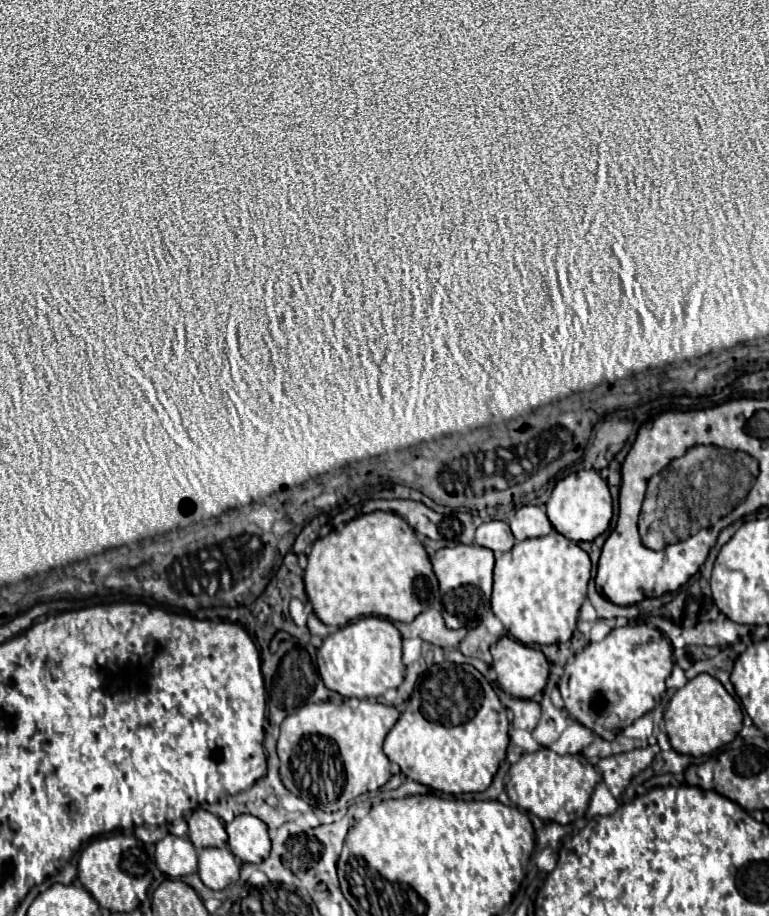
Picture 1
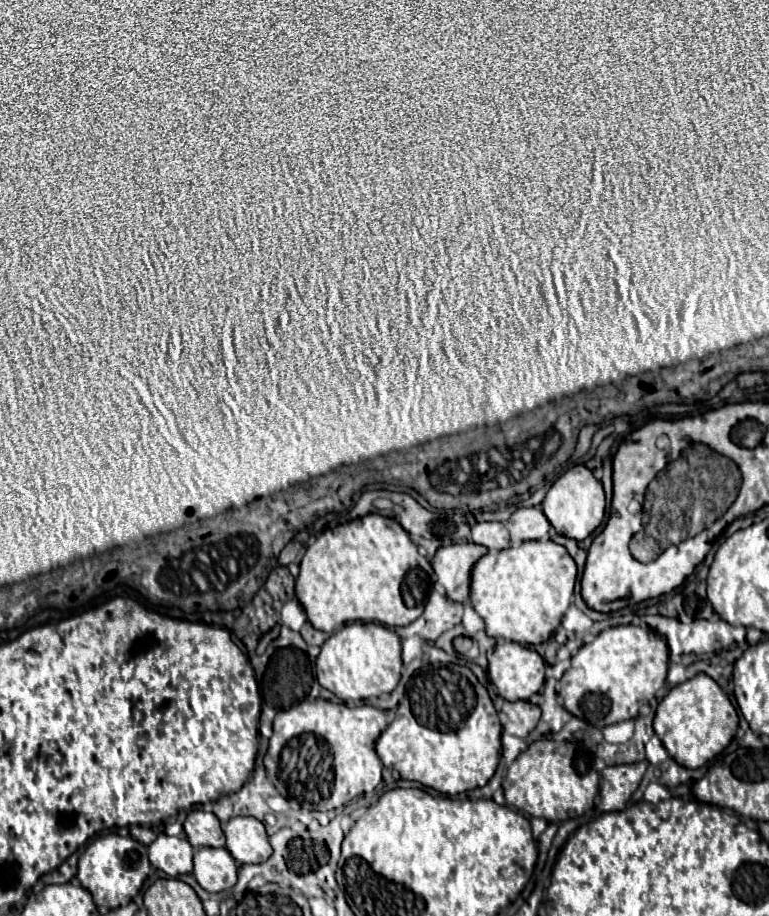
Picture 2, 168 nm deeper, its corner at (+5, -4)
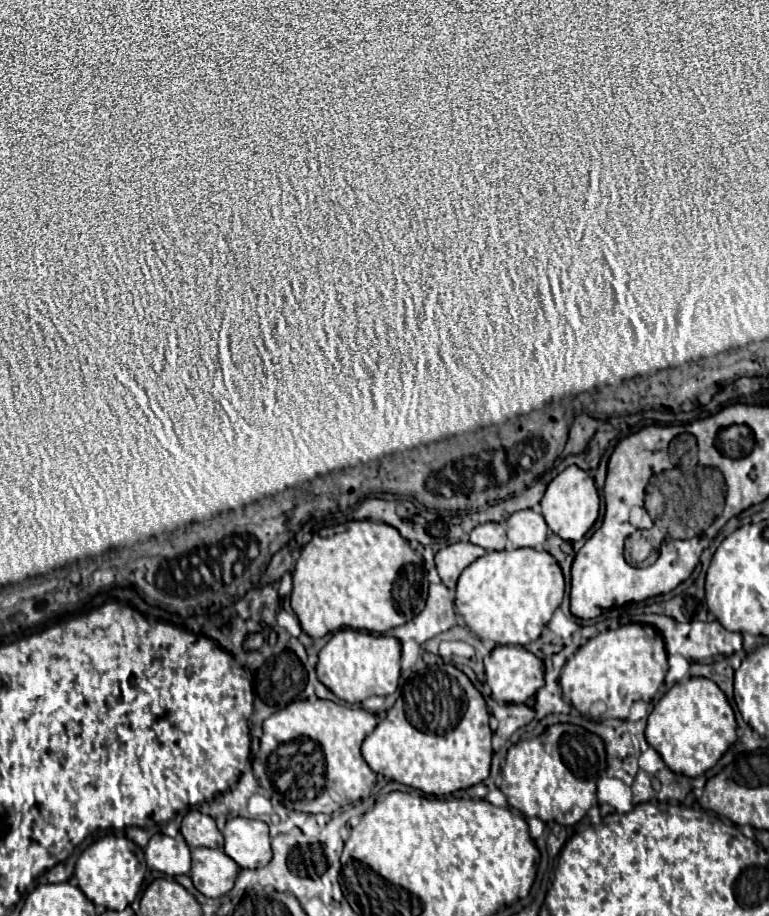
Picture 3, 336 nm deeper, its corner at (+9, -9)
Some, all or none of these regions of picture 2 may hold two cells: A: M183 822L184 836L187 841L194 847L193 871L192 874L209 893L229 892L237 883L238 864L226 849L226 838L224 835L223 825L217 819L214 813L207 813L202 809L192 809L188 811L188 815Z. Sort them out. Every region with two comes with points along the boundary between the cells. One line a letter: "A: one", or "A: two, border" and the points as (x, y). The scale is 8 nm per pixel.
A: two, border (225, 848), (199, 846), (194, 849)

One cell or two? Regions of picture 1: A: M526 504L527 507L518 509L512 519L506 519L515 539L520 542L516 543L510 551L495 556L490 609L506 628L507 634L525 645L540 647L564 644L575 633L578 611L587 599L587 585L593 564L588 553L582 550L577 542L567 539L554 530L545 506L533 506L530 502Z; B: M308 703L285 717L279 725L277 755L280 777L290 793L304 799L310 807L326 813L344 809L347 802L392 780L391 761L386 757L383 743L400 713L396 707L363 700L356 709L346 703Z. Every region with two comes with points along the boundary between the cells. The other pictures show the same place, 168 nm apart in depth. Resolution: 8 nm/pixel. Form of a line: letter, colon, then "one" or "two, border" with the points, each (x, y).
A: two, border (554, 531), (537, 536), (520, 541)
B: one

